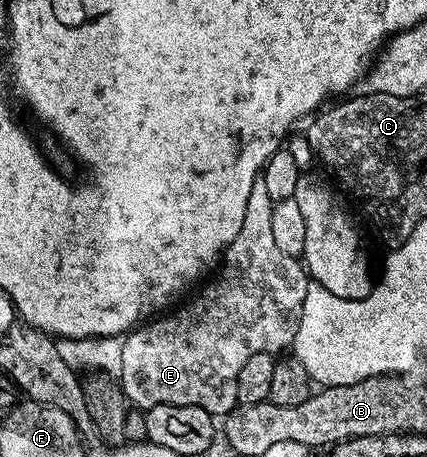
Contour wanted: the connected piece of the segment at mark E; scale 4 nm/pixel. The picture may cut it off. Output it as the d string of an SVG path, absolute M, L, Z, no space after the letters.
M260 179L254 181L252 195L248 195L248 207L244 207L240 235L236 235L221 254L217 272L197 290L199 293L187 305L179 304L169 315L155 316L125 334L120 384L131 406L145 411L157 405L195 405L212 415L231 413L237 404L234 389L240 367L257 353L278 355L293 346L304 307L308 274L299 258L286 255L276 247L271 230L274 204L264 183Z

